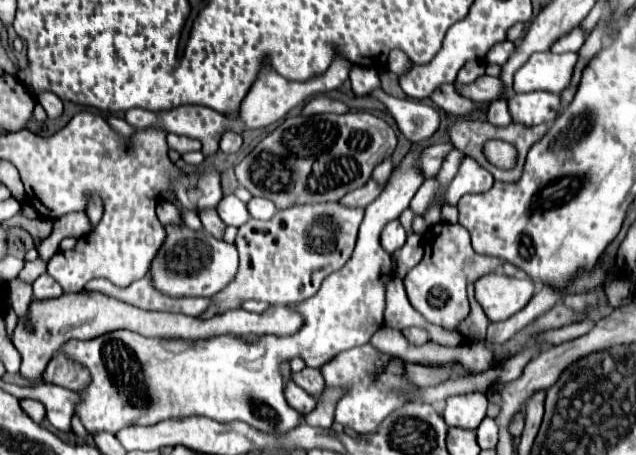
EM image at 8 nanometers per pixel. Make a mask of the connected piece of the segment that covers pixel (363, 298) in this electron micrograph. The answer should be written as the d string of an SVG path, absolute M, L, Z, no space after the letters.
M426 147L408 151L406 157L400 161L400 165L392 171L384 191L366 207L358 233L358 243L348 263L340 271L328 275L328 279L324 279L320 291L312 299L306 299L304 303L298 305L290 305L304 317L304 327L298 333L290 337L264 335L252 341L240 341L238 337L230 337L230 335L190 341L190 339L156 339L156 337L144 337L128 329L118 329L88 341L80 341L80 339L68 341L60 351L72 357L74 361L82 363L84 367L88 367L92 375L92 383L82 391L82 403L76 407L76 415L82 419L88 433L94 431L116 433L130 425L156 425L170 417L188 417L188 415L204 415L220 423L244 421L250 427L270 435L284 435L296 429L304 421L304 415L292 409L284 399L280 363L290 361L292 357L302 357L308 367L322 367L338 353L352 347L366 345L370 337L382 327L384 305L386 305L384 293L386 293L386 281L392 277L392 259L380 247L380 231L384 223L398 219L400 213L408 209L414 193L424 183L424 175L418 167L418 159L424 149Z

